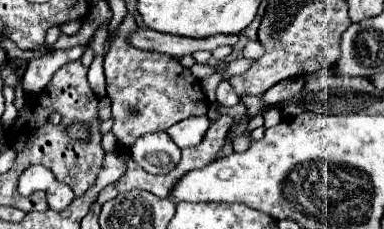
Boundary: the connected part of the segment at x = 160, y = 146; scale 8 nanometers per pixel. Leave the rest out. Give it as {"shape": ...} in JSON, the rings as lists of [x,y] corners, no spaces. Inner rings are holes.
{"shape":[[[161,131],[141,137],[141,141],[133,145],[131,157],[147,173],[163,175],[175,169],[181,157],[181,149],[171,141],[171,137],[165,131]]]}

